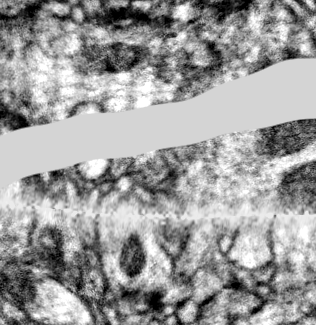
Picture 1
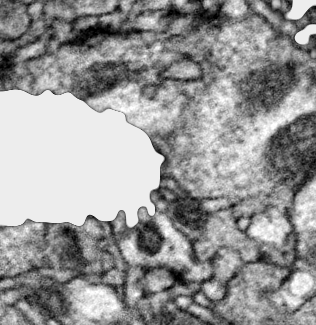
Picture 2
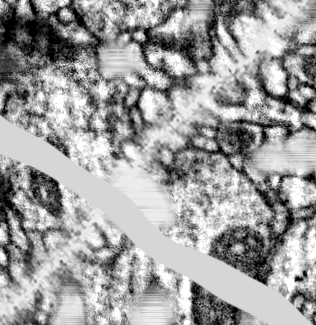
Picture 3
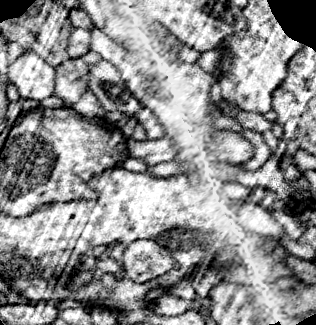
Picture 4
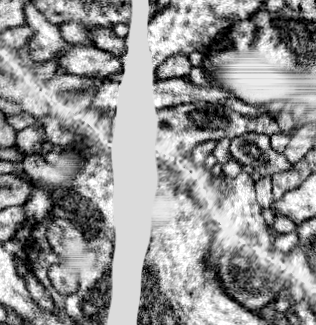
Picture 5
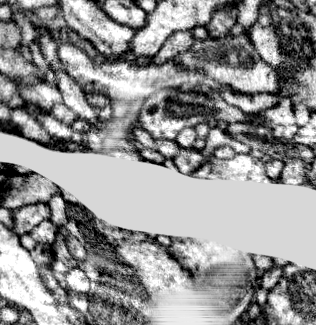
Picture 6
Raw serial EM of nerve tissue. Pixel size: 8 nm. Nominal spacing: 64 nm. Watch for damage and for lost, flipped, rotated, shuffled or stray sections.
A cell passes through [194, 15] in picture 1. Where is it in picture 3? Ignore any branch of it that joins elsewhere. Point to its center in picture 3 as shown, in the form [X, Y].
[18, 236]

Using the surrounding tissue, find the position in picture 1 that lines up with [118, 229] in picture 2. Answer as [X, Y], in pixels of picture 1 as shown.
[103, 238]

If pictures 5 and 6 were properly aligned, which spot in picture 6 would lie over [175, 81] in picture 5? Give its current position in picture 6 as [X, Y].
[174, 61]

